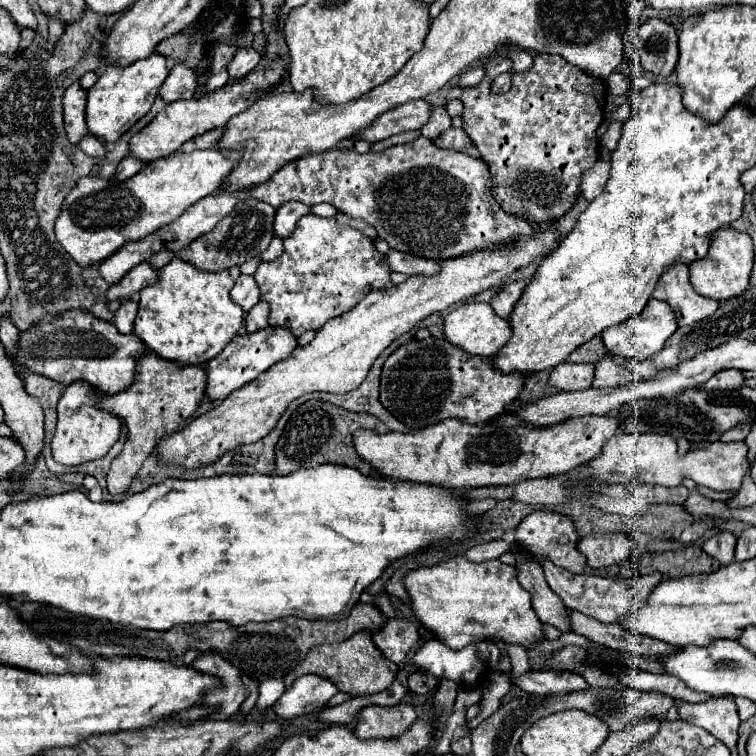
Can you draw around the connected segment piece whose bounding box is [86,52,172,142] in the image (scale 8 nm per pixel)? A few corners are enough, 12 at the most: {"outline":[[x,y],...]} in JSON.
{"outline":[[164,56],[108,66],[88,90],[92,136],[116,142],[154,104]]}

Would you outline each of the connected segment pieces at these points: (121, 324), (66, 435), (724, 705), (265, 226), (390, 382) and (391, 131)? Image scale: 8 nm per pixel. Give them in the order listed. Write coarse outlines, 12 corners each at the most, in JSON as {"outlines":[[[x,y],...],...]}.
{"outlines":[[[124,300],[114,314],[114,324],[122,334],[130,334],[138,304]],[[90,384],[66,386],[50,442],[58,464],[108,454],[122,422]],[[730,698],[684,702],[680,720],[736,752],[740,718]],[[240,200],[212,232],[178,256],[222,272],[260,256],[276,210]],[[444,338],[386,358],[380,402],[412,430],[502,416],[524,374]],[[412,100],[376,118],[350,140],[378,142],[420,130],[432,104]]]}

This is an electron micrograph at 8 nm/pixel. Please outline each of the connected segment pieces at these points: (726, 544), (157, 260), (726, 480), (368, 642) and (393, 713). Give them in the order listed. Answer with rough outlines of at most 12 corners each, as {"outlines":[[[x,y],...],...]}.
{"outlines":[[[718,532],[702,550],[722,566],[734,560],[736,536]],[[162,250],[152,256],[154,268],[164,268],[176,252]],[[616,434],[588,462],[610,484],[740,490],[744,442],[678,452],[672,436]],[[370,632],[314,646],[284,678],[328,678],[352,698],[392,684]],[[366,706],[356,736],[396,738],[416,720],[416,708]]]}

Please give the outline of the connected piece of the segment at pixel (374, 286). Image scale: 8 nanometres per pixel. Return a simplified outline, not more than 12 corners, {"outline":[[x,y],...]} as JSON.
{"outline":[[296,222],[254,274],[270,326],[318,330],[386,288],[374,242]]}

